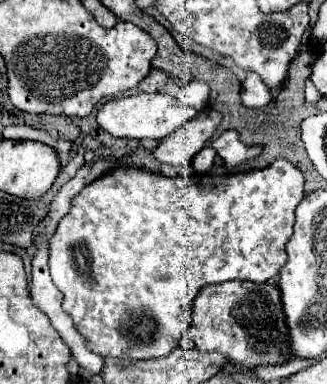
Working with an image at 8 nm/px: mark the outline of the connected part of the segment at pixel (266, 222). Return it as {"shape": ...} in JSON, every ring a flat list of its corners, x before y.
{"shape":[[277,159,265,169,247,171,241,175,229,175,229,177,209,177,209,175,191,175,191,177,163,177,159,173,151,171,139,171,133,167,121,167,115,169,111,175,103,175,83,187,71,201,69,213,61,219,49,247,49,269,53,283,63,291,63,309,73,317,73,323,77,331,89,339,89,349,101,353,103,357,133,357,133,359,151,359,151,357,163,357,165,353,171,353,179,341,183,331,189,325,191,319,191,301,203,289,211,283,221,283,229,279,239,281,253,281,253,283,265,283,271,277,279,273,279,269,285,265,285,243,293,235,293,223,295,223,295,209,303,199,303,175,301,171,291,165,287,159]]}

